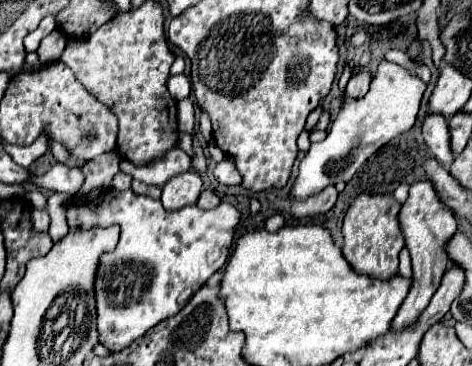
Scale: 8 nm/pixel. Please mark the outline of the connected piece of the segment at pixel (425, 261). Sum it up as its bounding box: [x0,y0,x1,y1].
[392,181,456,331]

